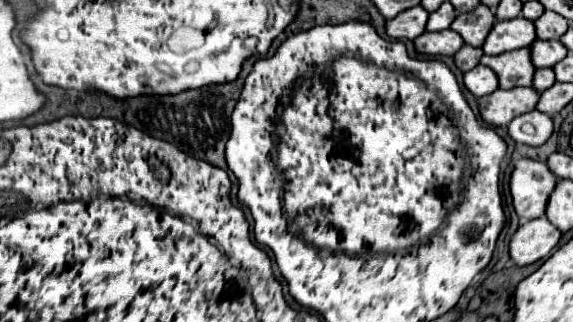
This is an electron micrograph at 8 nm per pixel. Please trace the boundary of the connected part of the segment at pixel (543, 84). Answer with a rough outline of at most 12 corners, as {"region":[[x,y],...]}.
{"region":[[551,67],[535,71],[533,87],[545,91],[555,83]]}

